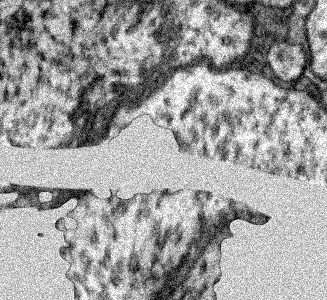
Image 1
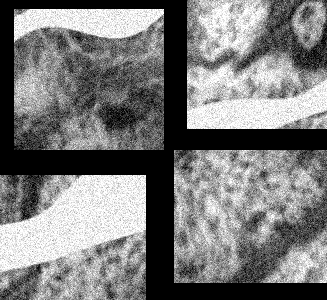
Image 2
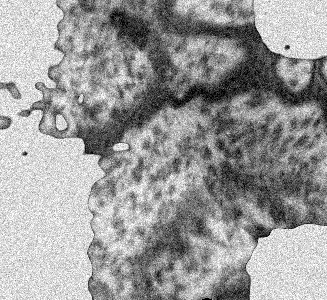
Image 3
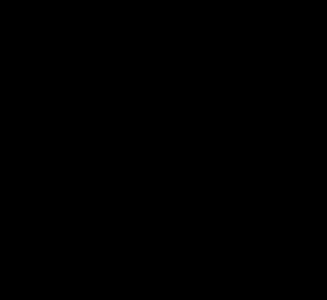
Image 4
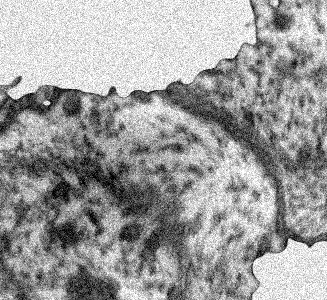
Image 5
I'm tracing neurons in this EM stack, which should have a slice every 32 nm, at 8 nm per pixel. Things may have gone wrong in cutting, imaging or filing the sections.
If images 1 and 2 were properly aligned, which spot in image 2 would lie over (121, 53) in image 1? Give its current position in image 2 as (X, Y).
(281, 190)

